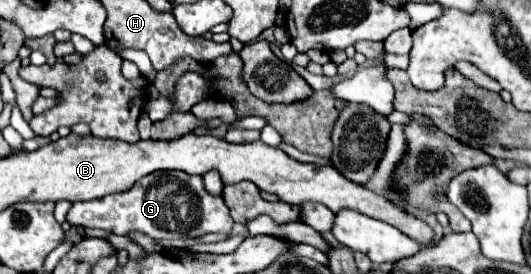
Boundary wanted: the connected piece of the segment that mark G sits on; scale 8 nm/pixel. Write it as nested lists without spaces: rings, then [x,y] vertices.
[[[152,172],[134,184],[132,190],[110,194],[104,198],[74,202],[66,214],[72,226],[102,228],[118,236],[126,236],[132,230],[142,230],[154,240],[166,238],[196,238],[208,232],[230,234],[232,216],[222,198],[214,198],[206,192],[202,176],[190,176],[186,172]]]

